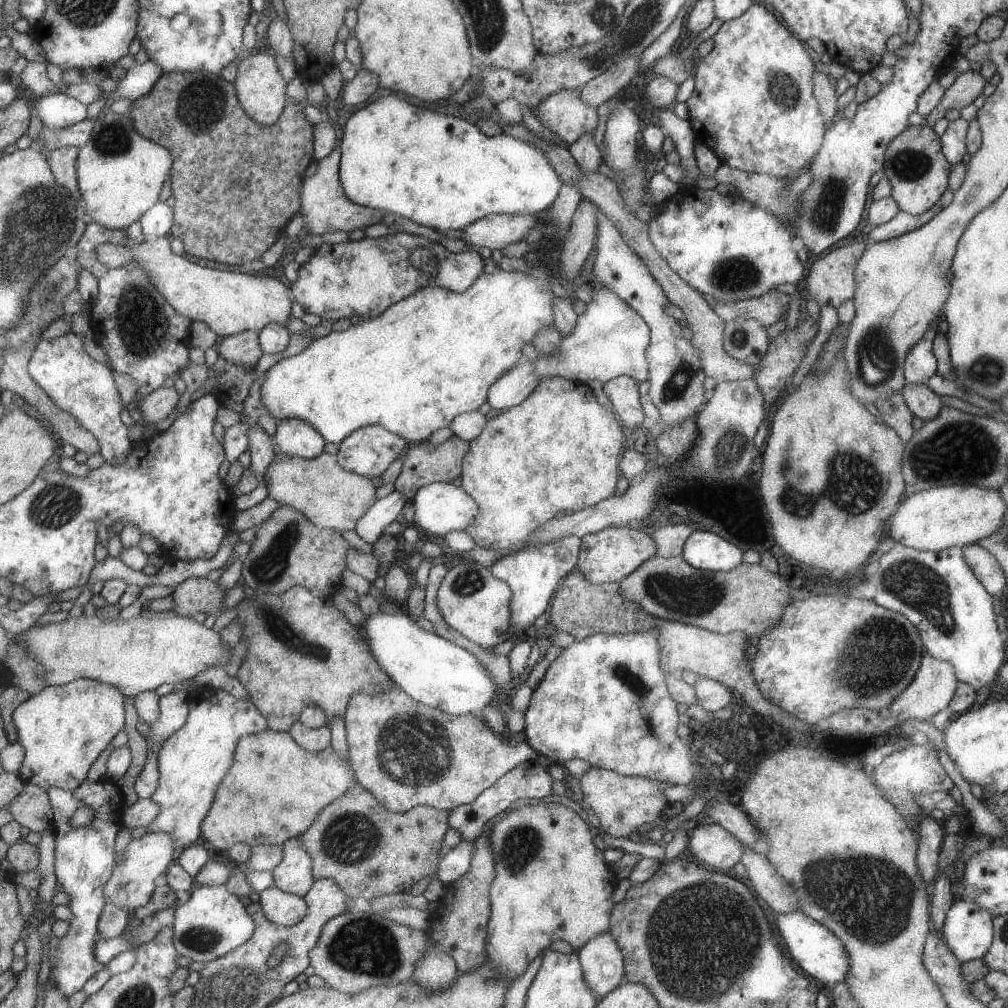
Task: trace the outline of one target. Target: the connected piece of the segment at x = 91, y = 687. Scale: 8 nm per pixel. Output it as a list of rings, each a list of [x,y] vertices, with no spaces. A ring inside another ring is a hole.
[[[78,678],[64,685],[45,687],[43,692],[26,700],[14,712],[20,742],[26,751],[26,758],[19,776],[27,783],[40,785],[44,790],[58,787],[76,790],[89,776],[93,762],[111,744],[111,740],[125,728],[125,694],[97,679]]]

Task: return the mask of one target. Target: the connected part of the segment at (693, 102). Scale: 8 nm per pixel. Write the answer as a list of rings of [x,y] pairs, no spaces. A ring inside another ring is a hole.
[[[755,1],[738,18],[723,22],[712,37],[711,52],[696,60],[692,74],[695,88],[685,102],[694,141],[708,147],[720,164],[731,169],[769,174],[773,178],[791,177],[819,150],[825,134],[824,116],[813,98],[815,92],[811,92],[811,58],[788,27],[779,24],[763,4]]]

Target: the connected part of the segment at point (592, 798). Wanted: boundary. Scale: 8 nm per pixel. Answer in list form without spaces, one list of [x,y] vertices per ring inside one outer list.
[[[589,768],[579,777],[583,803],[587,804],[597,817],[601,832],[613,838],[629,838],[643,822],[653,822],[657,814],[665,808],[667,800],[663,798],[663,790],[667,788],[665,782],[649,780],[643,776],[621,776],[616,772],[601,768]]]

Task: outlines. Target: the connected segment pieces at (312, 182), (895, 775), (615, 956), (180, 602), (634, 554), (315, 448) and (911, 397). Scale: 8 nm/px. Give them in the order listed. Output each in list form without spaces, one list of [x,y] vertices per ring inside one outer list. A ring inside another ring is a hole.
[[[342,138],[337,142],[337,148],[329,154],[327,158],[323,158],[317,168],[317,172],[313,176],[308,176],[304,181],[304,186],[301,188],[299,196],[300,206],[297,210],[299,215],[304,220],[304,225],[307,234],[322,236],[326,232],[334,232],[336,230],[346,231],[350,233],[354,230],[364,231],[369,226],[381,223],[385,218],[385,213],[375,208],[360,206],[351,202],[345,196],[345,190],[341,186],[340,167],[342,160]]]
[[[926,744],[905,745],[903,750],[891,752],[889,756],[883,758],[883,762],[877,768],[871,769],[873,774],[873,786],[875,790],[889,802],[896,806],[897,812],[905,818],[917,818],[923,814],[917,814],[917,796],[919,794],[929,794],[931,792],[948,792],[953,782],[945,774],[945,770],[939,764],[938,754],[931,746]]]
[[[608,931],[585,942],[585,946],[581,946],[576,955],[585,986],[589,987],[598,1001],[623,982],[621,952]]]
[[[188,578],[175,590],[177,610],[173,610],[177,616],[194,616],[197,613],[214,614],[223,606],[225,591],[221,590],[219,582],[209,578]]]
[[[607,526],[595,534],[581,537],[580,560],[577,570],[592,584],[620,583],[627,574],[631,574],[637,566],[656,555],[657,544],[652,536],[647,536],[638,527]]]
[[[293,418],[278,422],[273,444],[276,444],[278,453],[309,460],[324,454],[327,442],[315,426],[299,418]]]
[[[905,384],[902,398],[912,417],[918,417],[923,422],[933,420],[941,410],[941,398],[926,384]]]

